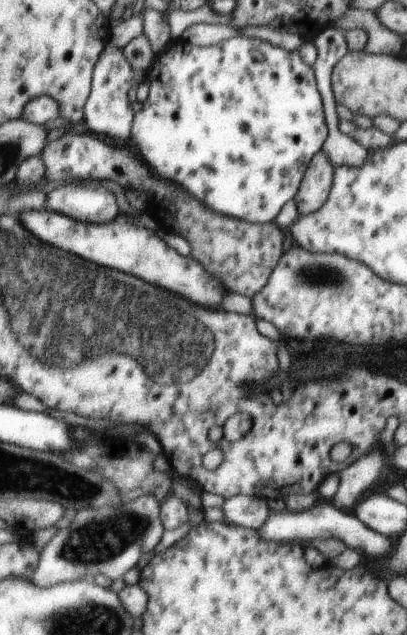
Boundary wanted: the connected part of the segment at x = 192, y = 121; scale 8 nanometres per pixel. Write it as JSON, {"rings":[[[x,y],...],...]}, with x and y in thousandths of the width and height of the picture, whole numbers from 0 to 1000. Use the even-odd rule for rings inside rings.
{"rings":[[[622,58],[565,60],[506,74],[477,72],[452,60],[440,60],[425,63],[425,68],[378,93],[351,121],[369,129],[369,148],[351,162],[349,173],[327,183],[322,217],[329,235],[371,274],[383,274],[398,285],[440,291],[464,309],[482,312],[482,317],[523,334],[624,351],[673,350],[698,321],[732,309],[752,268],[767,249],[789,238],[806,211],[806,189],[796,186],[799,167],[791,167],[786,135],[776,135],[779,120],[771,120],[771,109],[742,96],[735,82],[705,82]]]}

